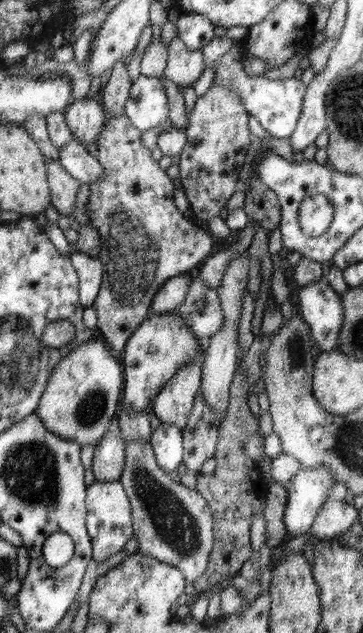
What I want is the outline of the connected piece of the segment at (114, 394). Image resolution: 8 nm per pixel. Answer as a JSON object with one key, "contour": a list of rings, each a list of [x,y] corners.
{"contour":[[[92,337],[56,364],[34,415],[41,418],[52,433],[68,441],[95,445],[103,439],[102,433],[108,431],[108,423],[118,411],[125,384],[126,375],[122,375],[120,361],[112,357],[102,341]]]}

